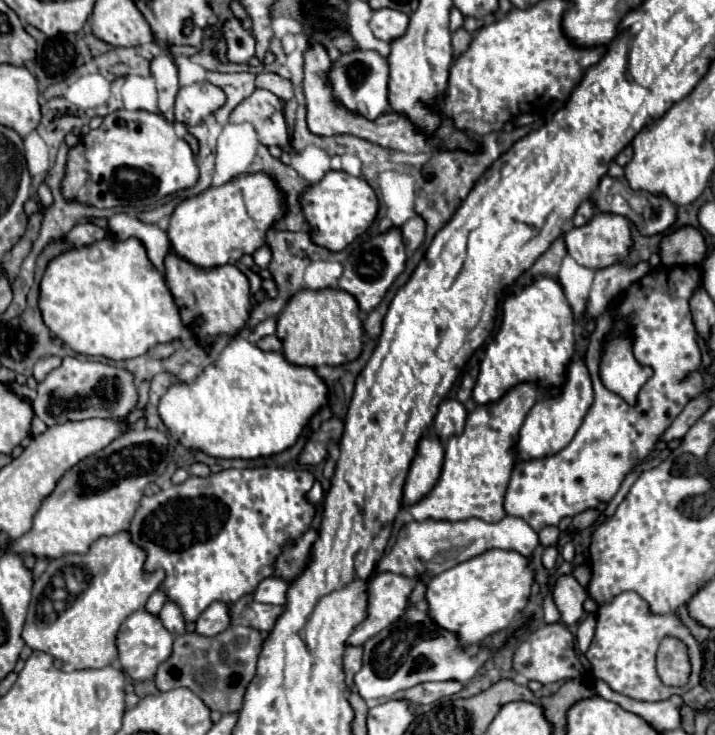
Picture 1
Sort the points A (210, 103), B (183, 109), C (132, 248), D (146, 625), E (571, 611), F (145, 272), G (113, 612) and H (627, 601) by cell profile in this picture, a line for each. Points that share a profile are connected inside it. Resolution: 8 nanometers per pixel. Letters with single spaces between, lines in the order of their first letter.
A B
C F
D
E
G
H

